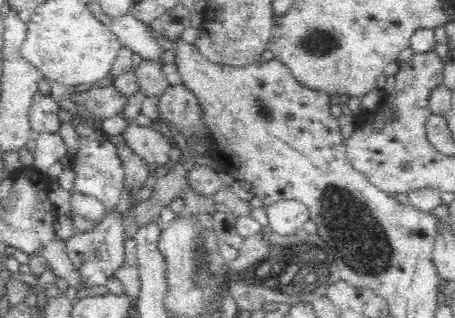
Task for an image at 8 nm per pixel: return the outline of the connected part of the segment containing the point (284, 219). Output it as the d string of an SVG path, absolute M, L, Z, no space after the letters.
M282 199L266 206L264 216L274 233L281 236L294 235L310 220L309 206L296 199Z

